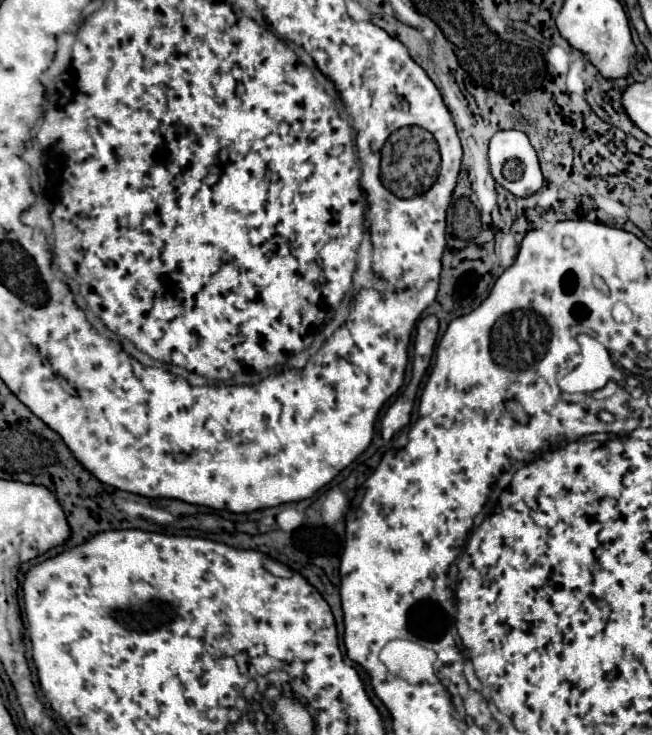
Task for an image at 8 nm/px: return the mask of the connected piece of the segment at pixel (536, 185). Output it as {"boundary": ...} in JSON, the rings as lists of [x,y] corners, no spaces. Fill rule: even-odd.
{"boundary":[[[502,130],[496,132],[490,140],[490,172],[494,180],[510,190],[516,198],[528,198],[534,192],[538,192],[544,184],[540,166],[538,166],[538,156],[536,150],[532,148],[528,136],[518,130]]]}

